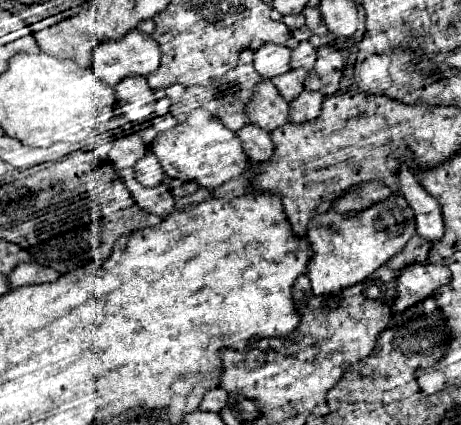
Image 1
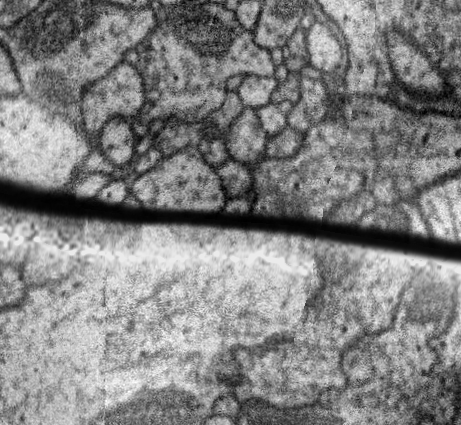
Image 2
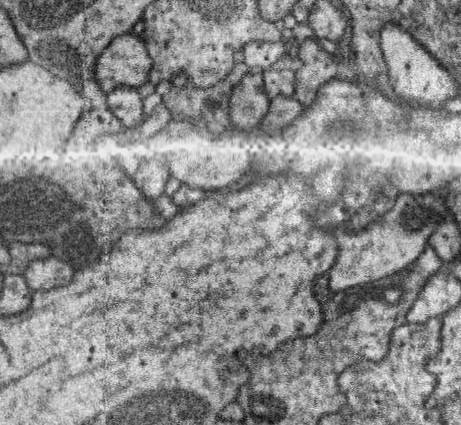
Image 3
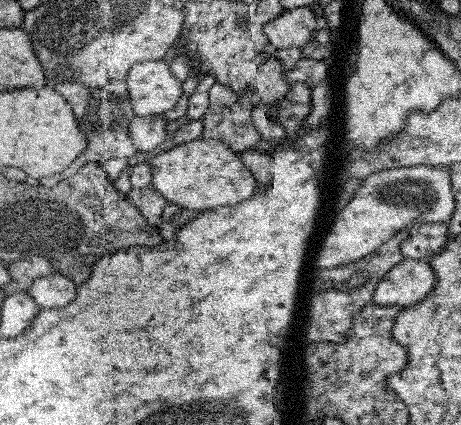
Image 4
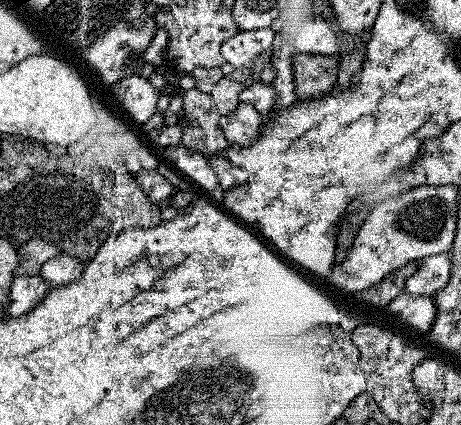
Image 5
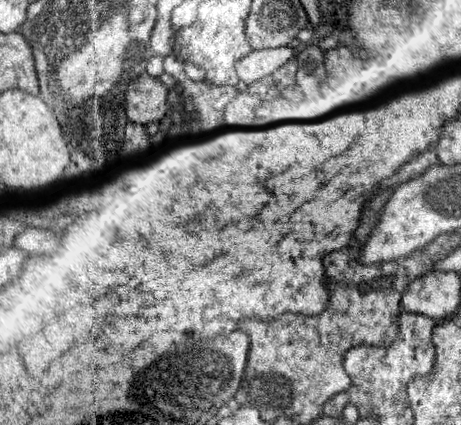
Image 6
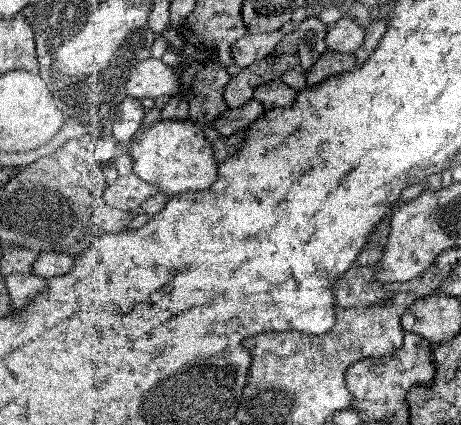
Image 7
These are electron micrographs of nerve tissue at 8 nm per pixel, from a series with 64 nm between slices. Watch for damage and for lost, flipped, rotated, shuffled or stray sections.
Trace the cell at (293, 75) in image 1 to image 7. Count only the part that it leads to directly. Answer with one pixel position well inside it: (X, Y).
(276, 94)

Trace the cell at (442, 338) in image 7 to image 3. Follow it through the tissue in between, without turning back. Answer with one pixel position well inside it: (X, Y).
(445, 293)

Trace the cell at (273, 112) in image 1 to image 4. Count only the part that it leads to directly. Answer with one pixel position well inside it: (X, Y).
(268, 80)

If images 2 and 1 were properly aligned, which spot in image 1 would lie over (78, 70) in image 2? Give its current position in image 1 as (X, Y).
(94, 39)

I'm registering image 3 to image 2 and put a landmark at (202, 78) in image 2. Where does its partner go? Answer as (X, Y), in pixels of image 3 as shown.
(207, 46)

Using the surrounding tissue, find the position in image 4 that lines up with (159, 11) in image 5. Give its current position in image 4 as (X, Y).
(185, 6)

